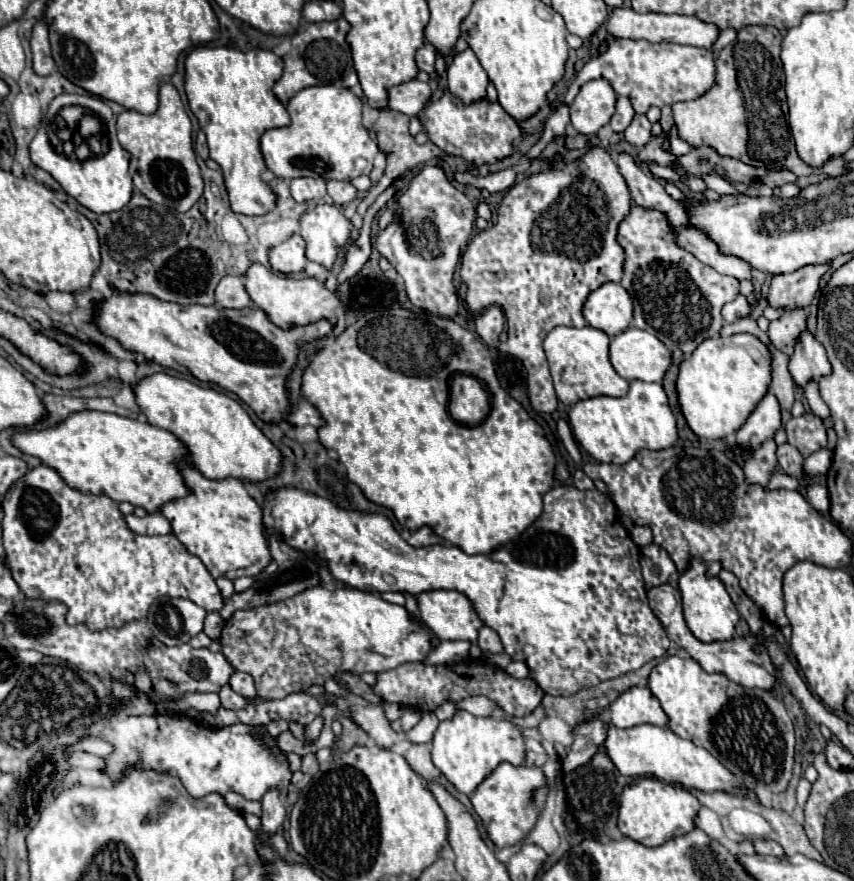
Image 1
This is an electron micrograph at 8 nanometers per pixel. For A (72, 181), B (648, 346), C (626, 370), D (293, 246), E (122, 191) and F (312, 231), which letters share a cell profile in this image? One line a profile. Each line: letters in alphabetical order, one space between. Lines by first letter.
A E
B C
D
F

